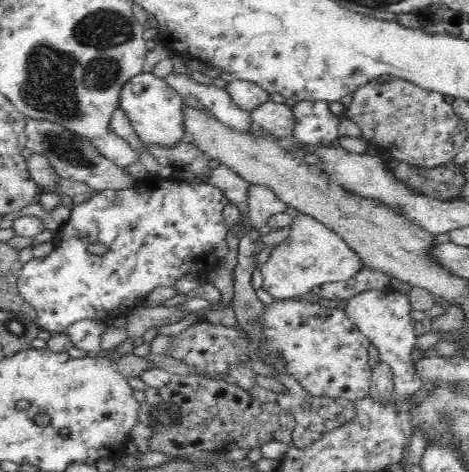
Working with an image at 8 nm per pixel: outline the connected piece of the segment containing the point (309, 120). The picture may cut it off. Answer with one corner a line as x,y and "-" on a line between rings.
300,101
292,108
297,123
294,138
303,147
327,147
338,139
339,117
329,110
326,101

